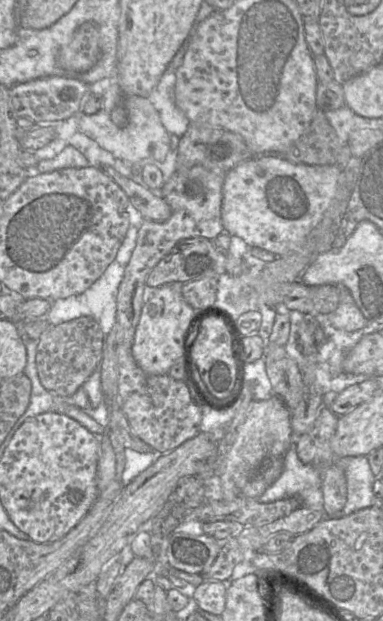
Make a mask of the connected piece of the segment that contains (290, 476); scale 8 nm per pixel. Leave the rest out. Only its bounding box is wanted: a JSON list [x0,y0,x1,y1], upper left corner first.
[259,434,323,510]

